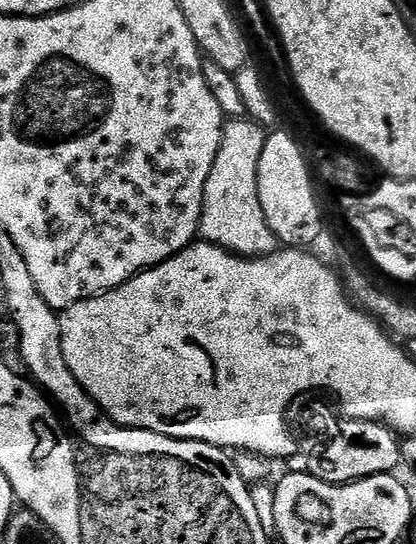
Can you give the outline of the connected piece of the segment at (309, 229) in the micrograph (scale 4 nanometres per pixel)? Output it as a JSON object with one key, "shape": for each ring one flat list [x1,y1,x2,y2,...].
{"shape":[[269,132,265,136,258,167,259,202,270,229,287,248,310,247,320,235,320,207,312,198,312,174,309,160,306,161,303,151,288,132]]}

